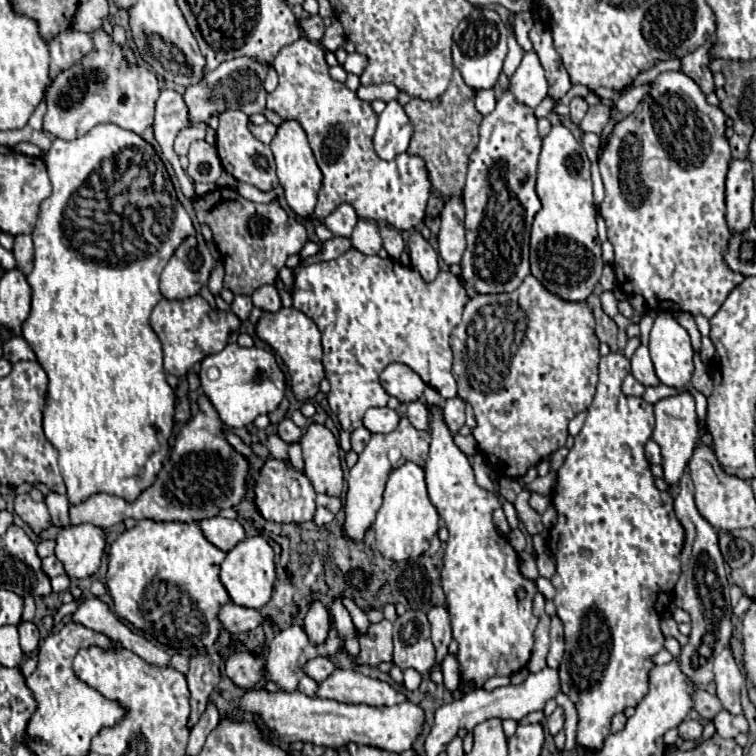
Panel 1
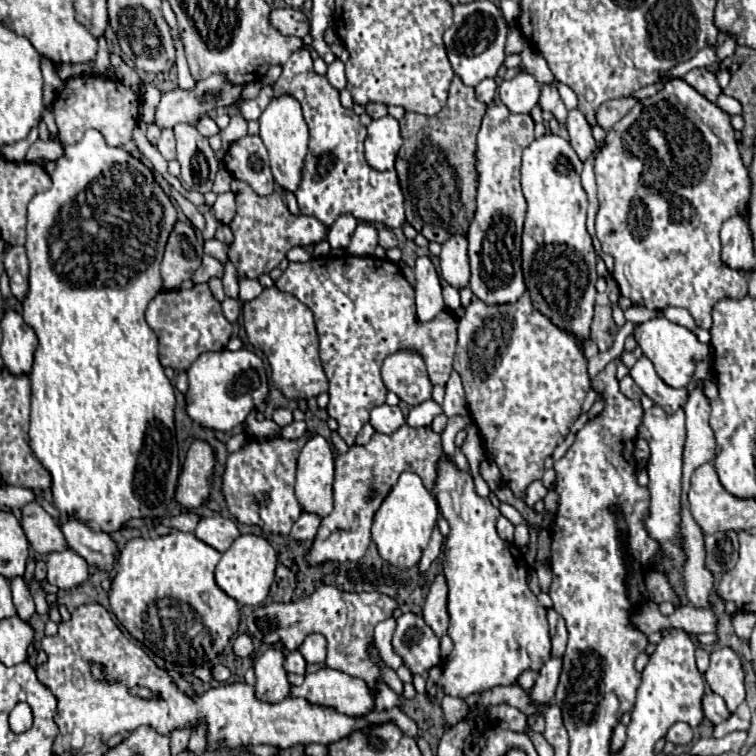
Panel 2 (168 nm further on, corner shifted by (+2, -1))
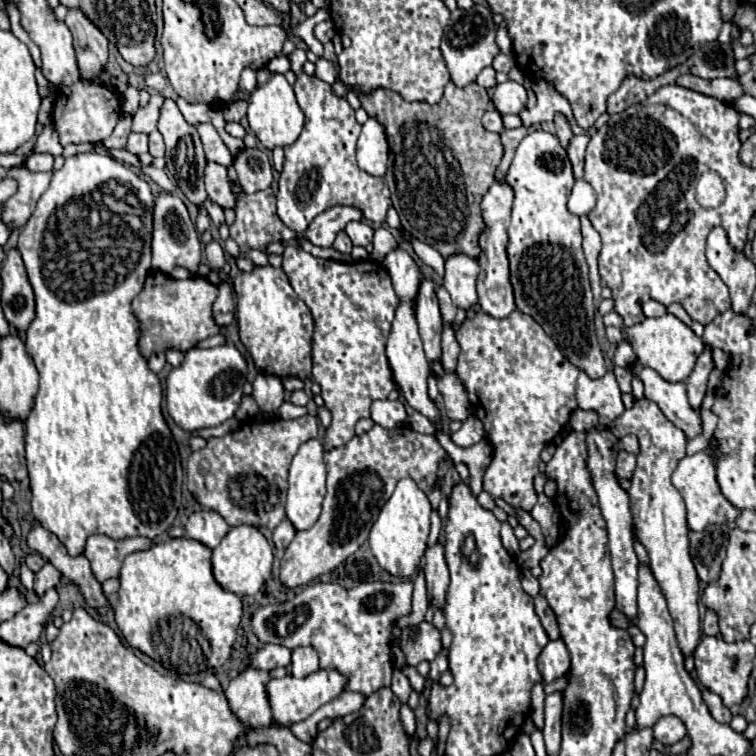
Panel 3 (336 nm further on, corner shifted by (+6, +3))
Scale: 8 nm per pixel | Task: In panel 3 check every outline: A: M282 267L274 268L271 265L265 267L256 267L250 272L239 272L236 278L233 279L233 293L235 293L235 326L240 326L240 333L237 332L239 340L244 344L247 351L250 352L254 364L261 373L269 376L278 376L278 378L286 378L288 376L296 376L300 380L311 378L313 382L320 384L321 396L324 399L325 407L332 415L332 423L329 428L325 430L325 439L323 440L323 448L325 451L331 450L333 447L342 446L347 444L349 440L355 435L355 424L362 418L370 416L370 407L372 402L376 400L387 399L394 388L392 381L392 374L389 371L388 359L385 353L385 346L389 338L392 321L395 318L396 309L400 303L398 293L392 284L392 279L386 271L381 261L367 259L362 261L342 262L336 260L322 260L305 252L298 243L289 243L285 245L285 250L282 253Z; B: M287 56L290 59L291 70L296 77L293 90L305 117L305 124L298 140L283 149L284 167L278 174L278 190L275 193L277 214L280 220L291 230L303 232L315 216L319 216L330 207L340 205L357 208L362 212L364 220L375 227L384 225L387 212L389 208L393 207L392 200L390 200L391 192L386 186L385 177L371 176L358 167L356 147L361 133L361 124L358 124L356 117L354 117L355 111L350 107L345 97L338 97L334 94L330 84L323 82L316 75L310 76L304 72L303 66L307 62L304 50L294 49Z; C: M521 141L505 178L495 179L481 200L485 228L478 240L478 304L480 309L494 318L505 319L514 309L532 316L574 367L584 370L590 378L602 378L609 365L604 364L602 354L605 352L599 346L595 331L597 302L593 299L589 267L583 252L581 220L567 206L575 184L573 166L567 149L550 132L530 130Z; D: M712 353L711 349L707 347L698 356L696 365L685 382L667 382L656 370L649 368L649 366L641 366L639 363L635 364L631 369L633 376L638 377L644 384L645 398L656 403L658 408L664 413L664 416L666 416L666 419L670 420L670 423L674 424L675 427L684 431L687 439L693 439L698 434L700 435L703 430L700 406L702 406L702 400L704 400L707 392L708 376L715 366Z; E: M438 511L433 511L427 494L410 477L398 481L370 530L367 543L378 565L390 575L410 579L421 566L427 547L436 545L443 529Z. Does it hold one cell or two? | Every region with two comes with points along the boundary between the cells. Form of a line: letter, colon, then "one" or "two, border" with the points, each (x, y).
A: two, border (281, 267), (293, 291), (309, 309), (313, 319), (311, 377)
B: one
C: two, border (505, 178), (514, 192), (507, 227), (506, 255), (516, 308)
D: two, border (685, 382), (688, 404), (699, 411)
E: two, border (433, 511), (430, 514), (430, 529), (426, 540), (427, 546)

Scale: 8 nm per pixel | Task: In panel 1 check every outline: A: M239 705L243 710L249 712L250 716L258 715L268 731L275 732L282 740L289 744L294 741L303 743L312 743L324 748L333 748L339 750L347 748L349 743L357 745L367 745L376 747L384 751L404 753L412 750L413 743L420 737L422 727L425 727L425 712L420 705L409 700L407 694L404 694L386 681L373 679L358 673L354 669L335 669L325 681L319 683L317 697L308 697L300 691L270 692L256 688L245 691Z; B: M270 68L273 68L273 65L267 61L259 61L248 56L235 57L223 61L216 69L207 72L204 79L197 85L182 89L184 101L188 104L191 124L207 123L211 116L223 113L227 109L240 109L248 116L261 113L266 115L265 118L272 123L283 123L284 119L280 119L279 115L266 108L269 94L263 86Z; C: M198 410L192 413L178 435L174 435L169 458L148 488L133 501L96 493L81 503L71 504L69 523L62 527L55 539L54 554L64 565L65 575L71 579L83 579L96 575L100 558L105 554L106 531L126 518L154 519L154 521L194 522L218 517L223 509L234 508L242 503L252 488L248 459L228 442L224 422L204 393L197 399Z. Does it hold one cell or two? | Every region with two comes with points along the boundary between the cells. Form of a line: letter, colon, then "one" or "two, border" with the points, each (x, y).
A: two, border (317, 696), (341, 702), (364, 703), (372, 706), (390, 706), (408, 701)
B: one
C: two, border (66, 526), (87, 522), (96, 524), (104, 529)

